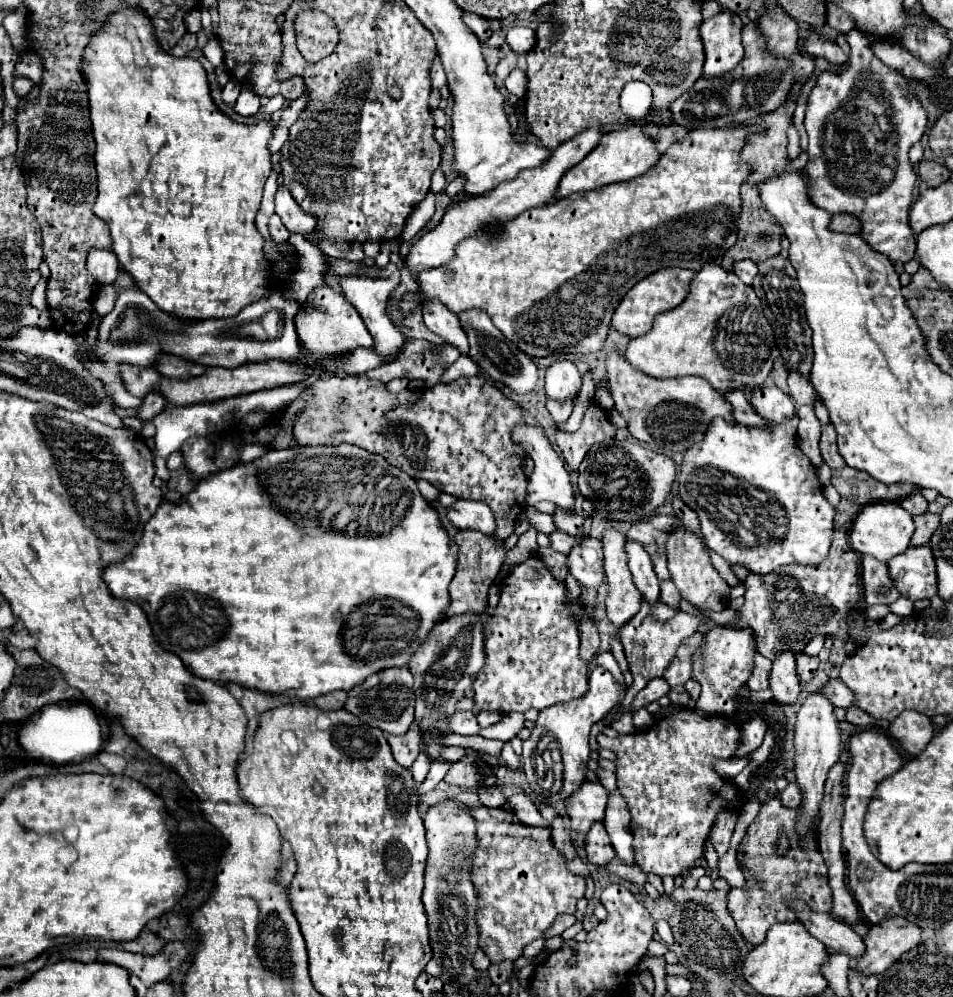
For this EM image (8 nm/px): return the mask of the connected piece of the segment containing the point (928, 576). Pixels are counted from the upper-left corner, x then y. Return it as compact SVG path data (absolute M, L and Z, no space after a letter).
M929 546L909 548L887 564L897 590L909 600L933 598L937 594L937 568Z

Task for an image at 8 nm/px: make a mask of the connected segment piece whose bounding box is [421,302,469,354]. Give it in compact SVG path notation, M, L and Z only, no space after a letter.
M429 302L421 310L423 310L423 322L433 334L437 334L443 342L451 346L457 346L461 354L469 354L467 334L459 318L447 306L441 306L441 302Z

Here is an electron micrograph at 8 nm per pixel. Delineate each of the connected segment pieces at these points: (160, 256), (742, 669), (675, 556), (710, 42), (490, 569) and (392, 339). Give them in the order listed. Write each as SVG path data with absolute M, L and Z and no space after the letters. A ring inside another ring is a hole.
M123 6L119 10L113 10L105 16L103 26L95 30L89 38L89 44L83 52L81 62L81 76L87 84L87 96L89 96L89 114L93 124L93 138L97 144L95 152L95 166L97 166L97 182L99 182L99 194L97 202L93 206L93 212L107 222L113 238L113 252L119 258L119 264L123 270L127 270L135 284L153 298L161 310L169 314L177 314L183 318L221 318L221 316L235 316L241 308L247 304L259 300L267 292L269 284L269 264L263 256L263 238L255 228L255 212L263 196L263 186L269 174L273 172L271 164L271 152L269 152L269 140L273 138L277 124L271 120L263 120L259 124L241 124L231 120L225 112L217 108L217 104L211 98L211 86L205 68L195 58L177 58L167 54L155 36L153 20L145 14L141 6Z
M713 626L707 636L705 636L705 646L701 646L695 656L693 656L693 678L701 682L701 710L705 714L725 714L731 716L737 710L737 694L741 686L749 680L753 674L753 658L757 654L757 640L753 630L749 628L723 628L723 626Z
M685 526L677 528L669 540L667 540L667 558L669 558L669 572L671 572L671 580L677 586L679 594L691 602L693 606L705 608L705 610L713 610L713 612L721 612L729 606L729 594L731 594L731 586L719 576L719 572L713 568L709 554L703 550L701 540L689 532Z
M723 10L701 24L701 40L705 50L703 78L711 80L731 72L743 60L741 46L743 22L735 12Z
M459 530L459 534L453 540L459 546L459 564L457 564L457 574L449 584L451 606L445 616L481 612L485 610L485 604L487 604L487 588L495 580L497 572L505 562L505 556L507 556L505 542L497 540L495 536L485 536L477 530ZM479 584L485 584L485 586L479 586Z
M395 270L389 278L369 278L369 276L345 276L341 286L343 286L343 292L345 292L345 298L357 308L357 312L361 314L367 330L373 334L373 340L375 340L375 350L381 352L381 354L393 354L397 352L405 342L407 338L395 330L389 314L387 314L387 298L389 294L395 290L395 286L399 284L399 270Z

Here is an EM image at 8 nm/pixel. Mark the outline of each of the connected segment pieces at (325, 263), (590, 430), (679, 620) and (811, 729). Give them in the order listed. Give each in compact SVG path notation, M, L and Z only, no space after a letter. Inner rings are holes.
M291 234L289 242L299 252L299 270L295 270L289 278L289 296L303 304L313 288L327 286L325 278L331 260L321 250L317 250L317 246L309 244L301 234Z
M593 404L585 412L585 418L577 432L557 430L555 440L557 440L557 446L559 446L565 462L569 464L569 468L577 470L593 444L607 442L613 436L615 436L615 426L611 426L607 412L603 412L599 406Z
M643 602L637 616L633 616L625 626L619 628L619 640L625 648L629 670L635 678L633 690L639 692L647 686L649 680L663 676L663 672L671 666L681 642L693 636L697 628L699 628L699 620L687 612L673 610L663 602L659 602L657 606L649 606L647 602Z
M817 690L809 694L807 700L801 704L795 722L795 776L797 776L797 786L803 790L801 814L797 818L797 832L801 836L807 832L809 824L819 814L819 802L827 772L839 758L841 758L841 728L835 716L835 706L821 690Z

